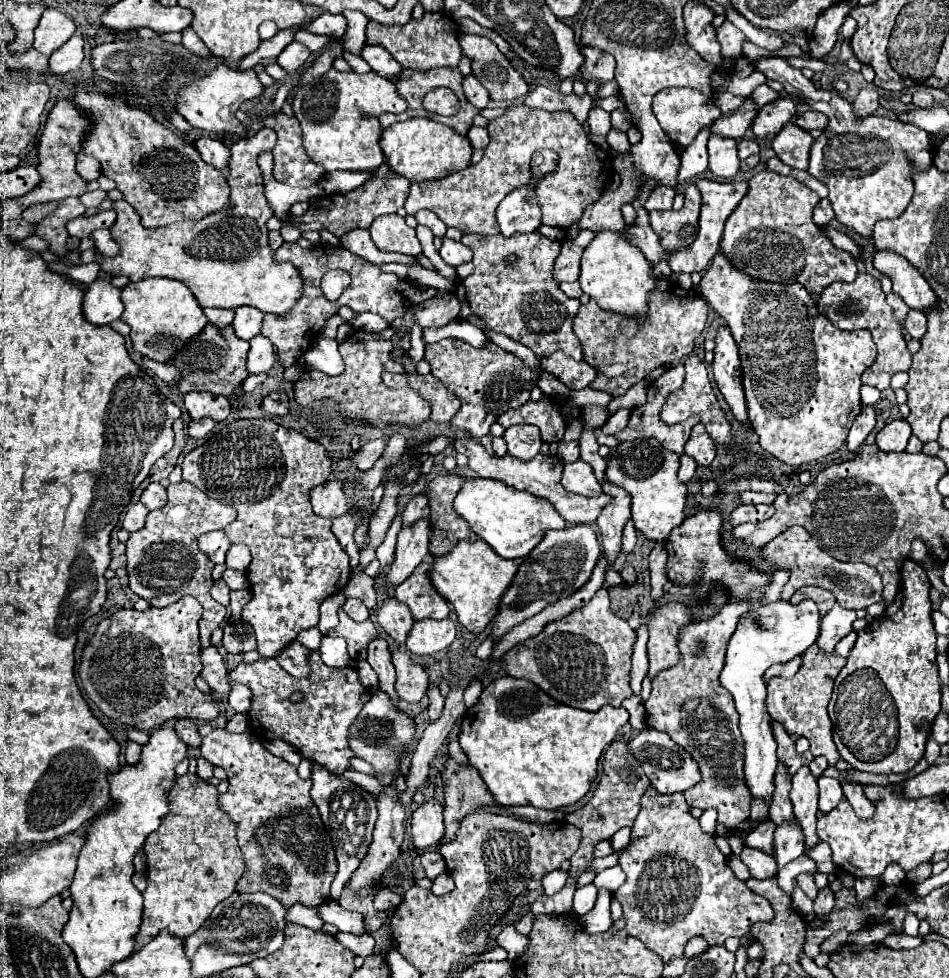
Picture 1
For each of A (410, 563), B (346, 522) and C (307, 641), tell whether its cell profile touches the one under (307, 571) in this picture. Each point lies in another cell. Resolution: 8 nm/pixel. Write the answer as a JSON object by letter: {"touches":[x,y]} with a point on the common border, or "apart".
{"A":"apart","B":{"touches":[340,544]},"C":{"touches":[303,630]}}

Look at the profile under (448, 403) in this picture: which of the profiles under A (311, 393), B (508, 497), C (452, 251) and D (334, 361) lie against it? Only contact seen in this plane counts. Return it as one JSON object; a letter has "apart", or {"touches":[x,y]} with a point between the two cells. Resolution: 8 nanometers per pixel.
{"A":{"touches":[405,387]},"B":"apart","C":"apart","D":"apart"}

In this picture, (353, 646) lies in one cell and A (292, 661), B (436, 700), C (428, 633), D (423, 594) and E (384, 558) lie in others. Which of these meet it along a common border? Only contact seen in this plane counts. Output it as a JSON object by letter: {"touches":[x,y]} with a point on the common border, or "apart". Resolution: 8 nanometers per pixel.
{"A":"apart","B":"apart","C":"apart","D":"apart","E":"apart"}

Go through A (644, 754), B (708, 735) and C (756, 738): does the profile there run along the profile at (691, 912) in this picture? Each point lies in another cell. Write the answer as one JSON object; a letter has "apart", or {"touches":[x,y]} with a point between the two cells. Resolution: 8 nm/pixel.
{"A":{"touches":[663,793]},"B":{"touches":[685,799]},"C":"apart"}

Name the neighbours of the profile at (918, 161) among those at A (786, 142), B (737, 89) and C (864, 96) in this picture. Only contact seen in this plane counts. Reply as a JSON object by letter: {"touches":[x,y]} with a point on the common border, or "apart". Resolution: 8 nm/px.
{"A":{"touches":[807,154]},"B":{"touches":[762,73]},"C":{"touches":[858,117]}}

